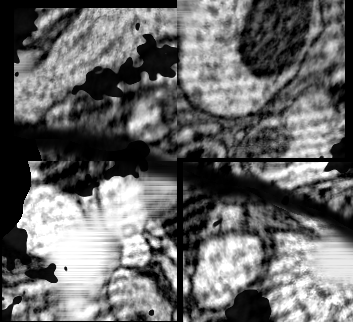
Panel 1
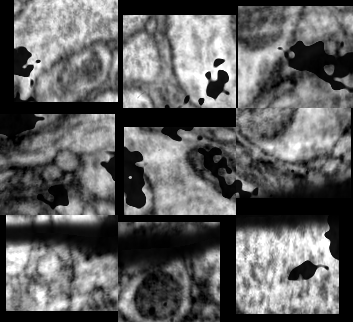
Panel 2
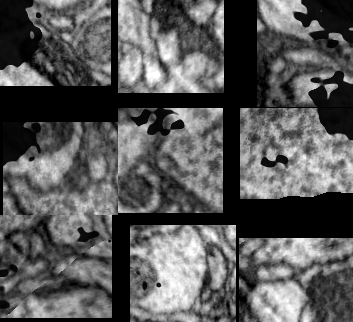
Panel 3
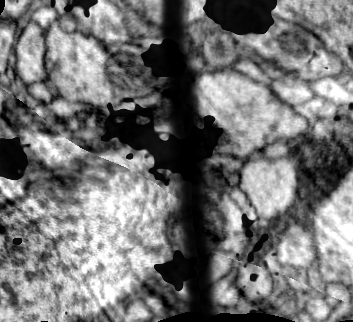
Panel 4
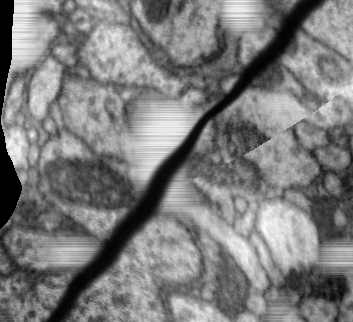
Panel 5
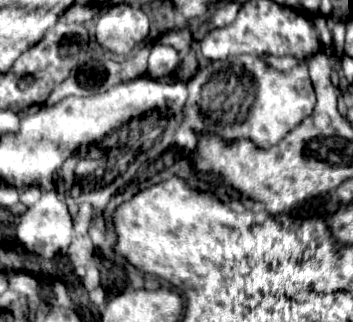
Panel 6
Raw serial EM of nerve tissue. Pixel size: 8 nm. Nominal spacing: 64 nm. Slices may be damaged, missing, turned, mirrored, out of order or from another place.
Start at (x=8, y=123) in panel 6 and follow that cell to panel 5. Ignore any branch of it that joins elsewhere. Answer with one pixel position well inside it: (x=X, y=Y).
(x=310, y=138)

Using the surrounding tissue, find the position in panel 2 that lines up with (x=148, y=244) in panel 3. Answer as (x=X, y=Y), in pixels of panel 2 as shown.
(x=295, y=94)

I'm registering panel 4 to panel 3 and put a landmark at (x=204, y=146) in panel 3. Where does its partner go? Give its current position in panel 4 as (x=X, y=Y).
(x=123, y=240)

